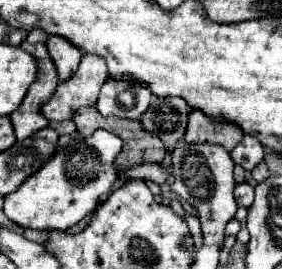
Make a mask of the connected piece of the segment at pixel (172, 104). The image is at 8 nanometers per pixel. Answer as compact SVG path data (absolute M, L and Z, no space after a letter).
M154 97L148 111L142 115L140 123L144 131L160 137L168 153L182 141L188 123L188 105L180 97Z

